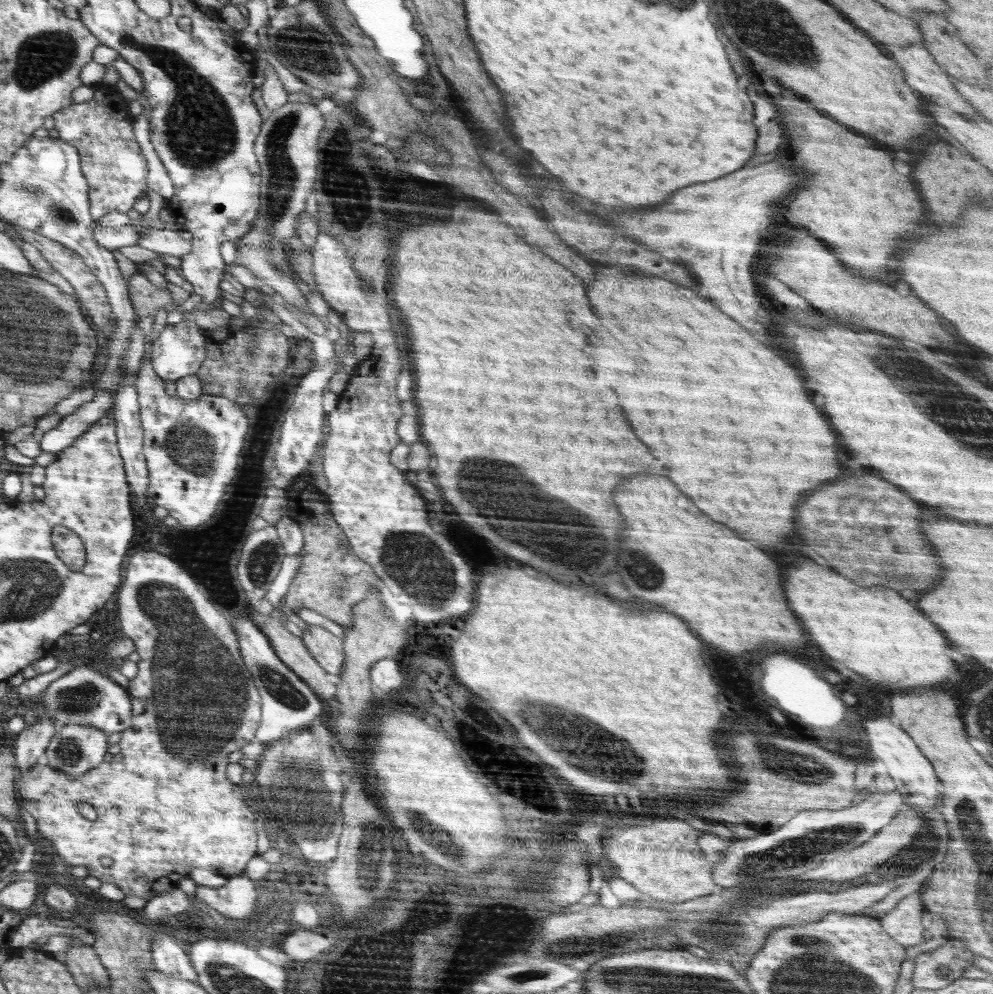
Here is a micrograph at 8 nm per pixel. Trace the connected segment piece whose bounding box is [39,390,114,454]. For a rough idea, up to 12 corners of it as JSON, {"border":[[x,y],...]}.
{"border":[[113,392],[91,402],[44,433],[42,452],[62,452],[88,426],[112,411]]}

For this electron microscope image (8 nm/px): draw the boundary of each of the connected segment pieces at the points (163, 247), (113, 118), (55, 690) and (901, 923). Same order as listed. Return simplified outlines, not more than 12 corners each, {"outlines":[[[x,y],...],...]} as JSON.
{"outlines":[[[148,228],[136,244],[180,258],[191,241],[169,229]],[[106,86],[55,112],[74,145],[96,227],[146,192],[126,102]],[[91,663],[52,681],[35,704],[58,726],[131,726],[127,689]],[[915,892],[882,914],[882,928],[906,949],[923,942]]]}

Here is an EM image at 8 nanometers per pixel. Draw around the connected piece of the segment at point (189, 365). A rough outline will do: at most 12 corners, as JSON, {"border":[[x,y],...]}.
{"border":[[194,323],[168,324],[151,364],[166,382],[196,375],[205,341]]}

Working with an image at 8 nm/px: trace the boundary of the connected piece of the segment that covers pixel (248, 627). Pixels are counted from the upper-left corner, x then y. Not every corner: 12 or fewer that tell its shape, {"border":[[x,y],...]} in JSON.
{"border":[[232,618],[261,698],[254,739],[317,727],[322,701],[250,618]]}

